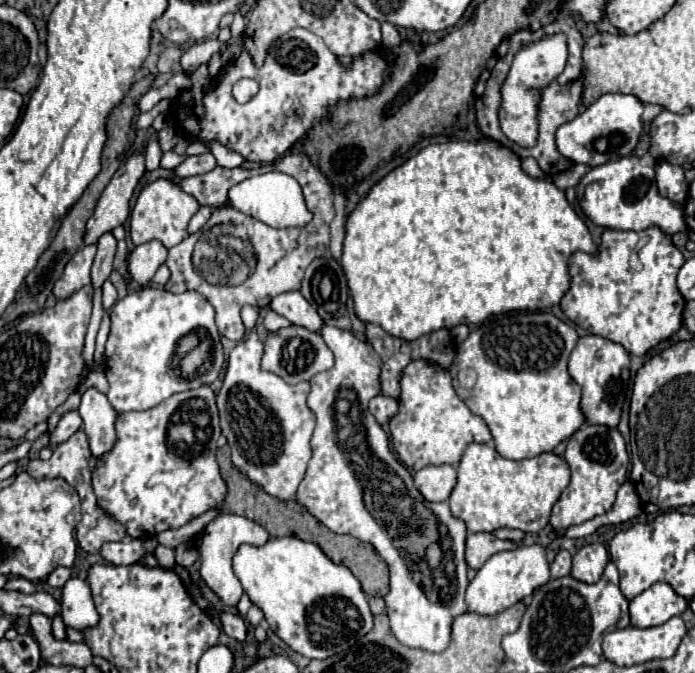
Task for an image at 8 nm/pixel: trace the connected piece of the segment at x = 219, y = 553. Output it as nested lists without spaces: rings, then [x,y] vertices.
[[[220,514],[206,526],[206,532],[204,532],[204,538],[202,538],[202,544],[200,544],[200,556],[202,556],[200,576],[206,582],[206,586],[216,592],[216,596],[222,600],[224,606],[236,606],[240,596],[244,594],[242,584],[234,576],[234,570],[232,570],[234,552],[242,544],[262,546],[262,544],[268,542],[268,538],[270,538],[268,532],[260,524],[256,524],[256,522],[252,522],[244,516],[236,516],[236,514]]]

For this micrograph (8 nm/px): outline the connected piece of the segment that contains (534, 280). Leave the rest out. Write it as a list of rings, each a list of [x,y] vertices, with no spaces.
[[[484,138],[478,142],[432,144],[420,150],[414,158],[406,160],[396,170],[392,170],[388,176],[384,176],[348,216],[344,250],[342,250],[342,268],[350,286],[350,296],[354,300],[356,316],[360,320],[378,324],[396,338],[418,340],[418,336],[426,336],[440,328],[454,328],[458,324],[482,324],[488,316],[494,314],[512,312],[512,310],[546,310],[550,306],[560,304],[564,292],[570,288],[568,258],[576,250],[598,252],[598,246],[594,244],[586,224],[576,216],[574,208],[568,204],[566,194],[558,190],[552,182],[538,180],[522,172],[520,158],[510,148],[504,148],[498,142]]]

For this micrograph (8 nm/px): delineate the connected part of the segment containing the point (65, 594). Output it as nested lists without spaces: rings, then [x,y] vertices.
[[[72,578],[62,588],[62,620],[68,628],[82,630],[98,624],[98,612],[94,608],[90,586],[86,580]]]

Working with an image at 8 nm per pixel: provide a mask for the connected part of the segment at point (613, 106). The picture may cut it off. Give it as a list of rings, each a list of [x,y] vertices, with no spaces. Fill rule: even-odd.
[[[604,94],[588,106],[582,114],[578,114],[574,120],[562,124],[556,130],[556,148],[562,156],[572,160],[574,164],[586,164],[586,166],[598,166],[608,160],[618,160],[622,156],[628,156],[642,132],[640,114],[644,110],[644,104],[636,96],[624,96],[624,94]]]

